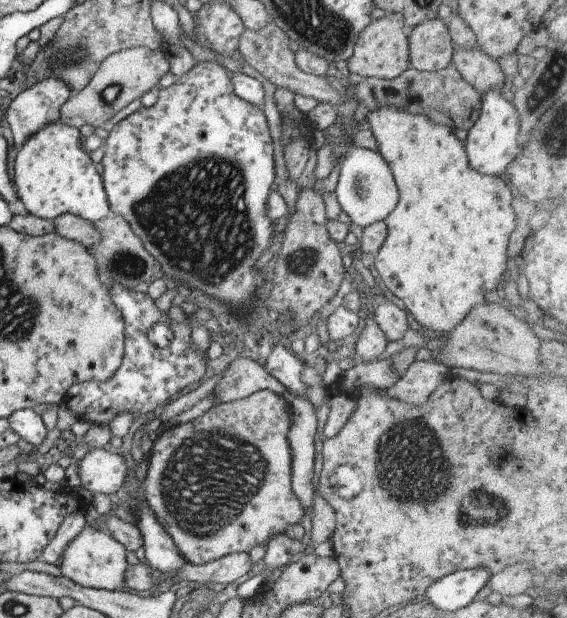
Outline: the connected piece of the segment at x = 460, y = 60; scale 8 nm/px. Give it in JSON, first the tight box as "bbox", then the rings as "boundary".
{"bbox":[451,45,505,102],"boundary":[[[475,45],[473,50],[469,50],[469,52],[467,52],[467,50],[459,50],[459,48],[453,48],[452,51],[451,65],[455,66],[463,77],[463,80],[471,85],[471,88],[478,94],[480,102],[481,97],[484,96],[487,89],[494,89],[495,91],[503,90],[502,85],[505,76],[503,75],[499,64],[497,61],[494,61],[492,58],[485,55],[477,45]]]}

